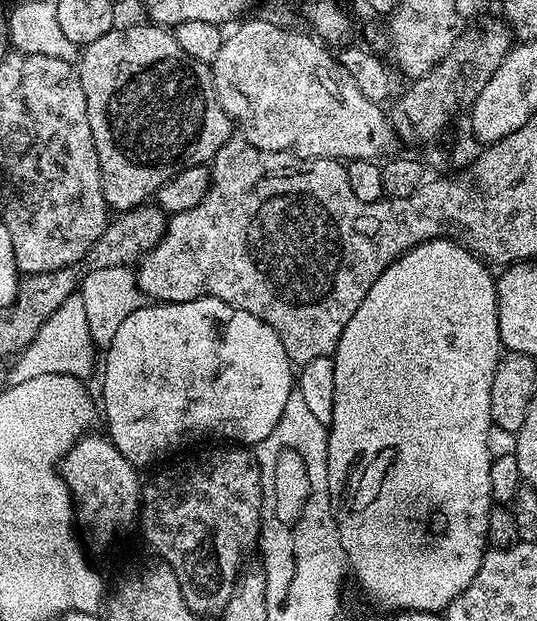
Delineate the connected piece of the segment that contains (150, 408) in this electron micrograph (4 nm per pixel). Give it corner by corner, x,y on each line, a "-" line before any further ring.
202,296
181,304
152,302
141,306
126,318
126,322
122,322
122,326
118,326
118,334
114,334
114,338
106,345
106,352
108,357
104,360
104,404
102,400
102,416
103,419
104,416
108,419
106,435
114,446
118,446
121,454
137,466
152,464
171,448
176,448
187,440
196,440
199,436
213,436
216,439
213,441
235,442
240,446
260,444
268,437
270,430
274,430
278,418
282,416
282,410
286,408
286,402
294,394
294,365
275,330
266,326
266,322
254,318
254,314
246,314
246,310
238,310
212,296

